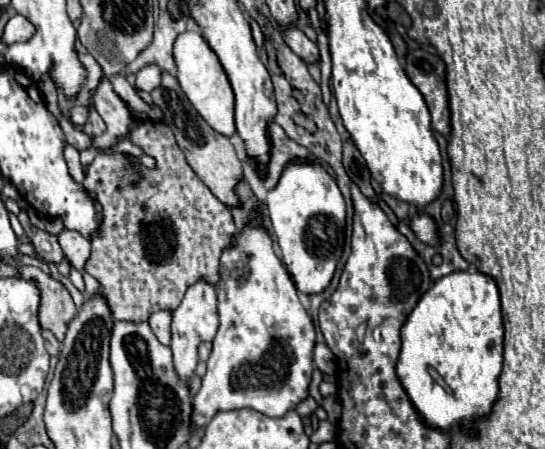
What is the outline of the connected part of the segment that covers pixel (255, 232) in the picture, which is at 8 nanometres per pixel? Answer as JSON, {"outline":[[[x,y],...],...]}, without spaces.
{"outline":[[[259,221],[237,233],[235,247],[221,255],[219,273],[219,331],[213,339],[203,385],[191,399],[193,431],[207,425],[215,411],[225,409],[251,407],[269,417],[283,417],[307,399],[313,375],[313,323],[275,255],[271,233]]]}

